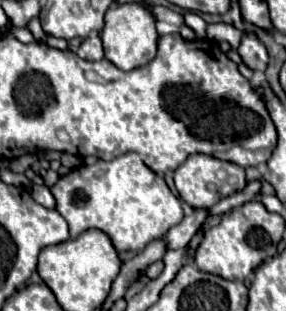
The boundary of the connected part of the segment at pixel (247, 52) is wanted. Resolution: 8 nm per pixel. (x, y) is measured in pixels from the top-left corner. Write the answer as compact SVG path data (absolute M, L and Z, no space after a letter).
M245 35L239 49L237 49L237 53L241 55L243 63L249 69L253 69L253 71L265 71L267 69L267 61L269 61L267 51L255 35Z

